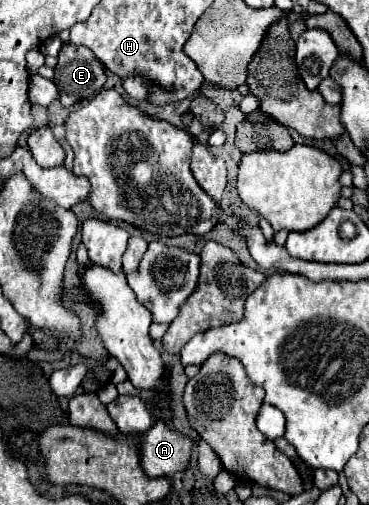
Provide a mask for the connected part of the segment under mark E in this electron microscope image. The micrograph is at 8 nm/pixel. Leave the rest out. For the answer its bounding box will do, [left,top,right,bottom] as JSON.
[54,43,106,107]

